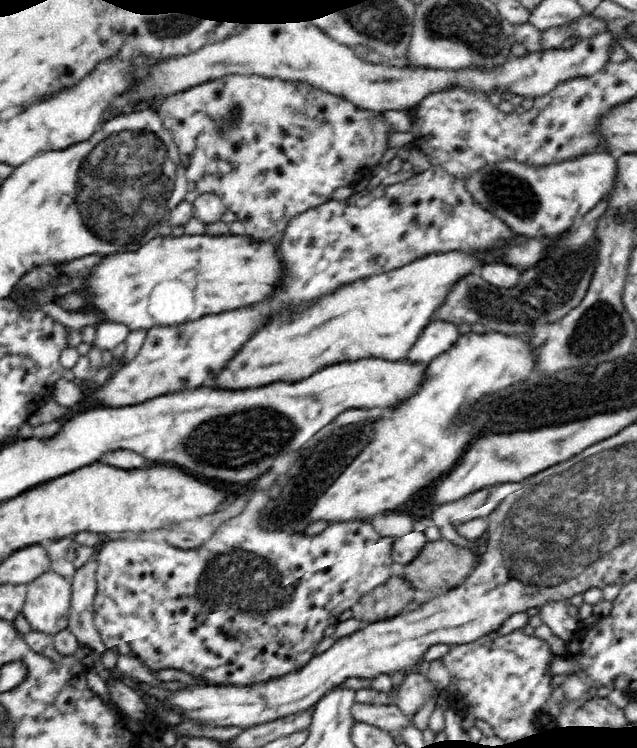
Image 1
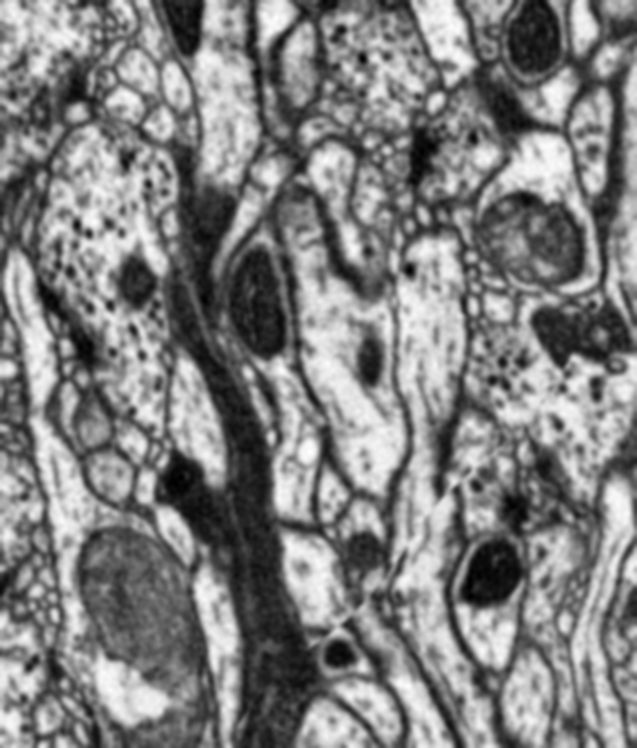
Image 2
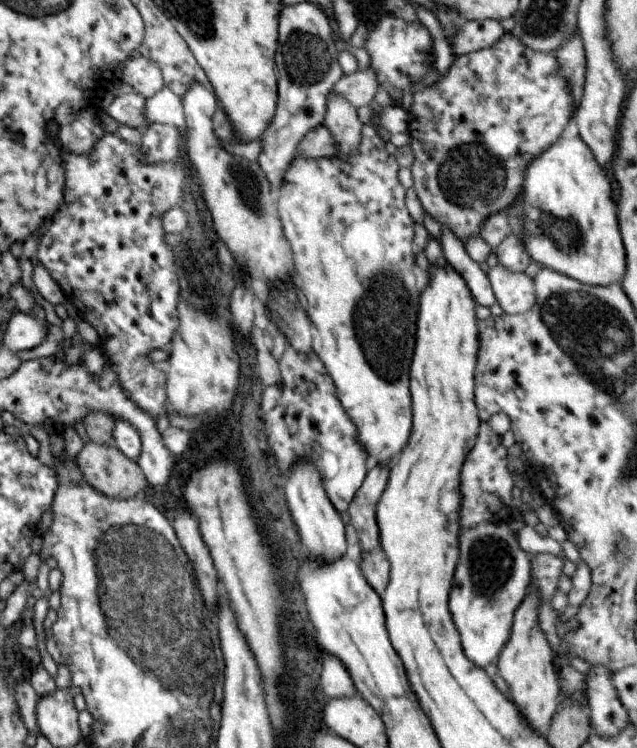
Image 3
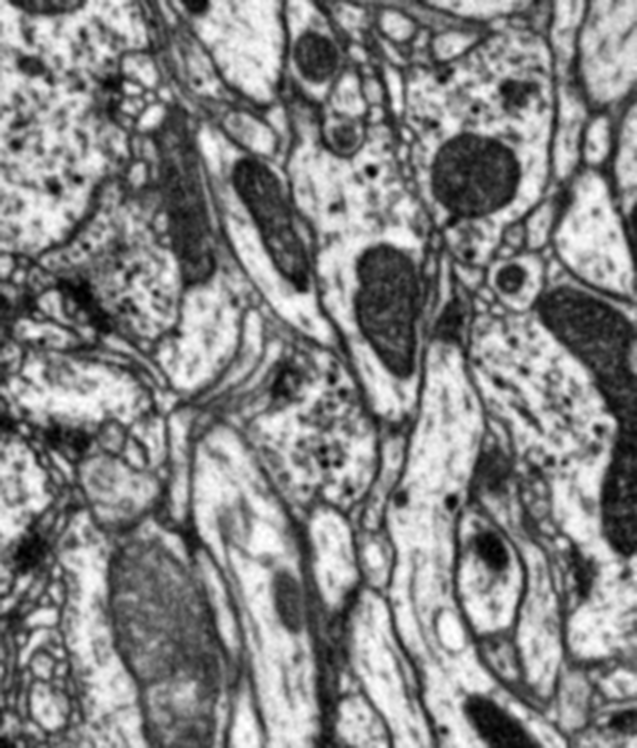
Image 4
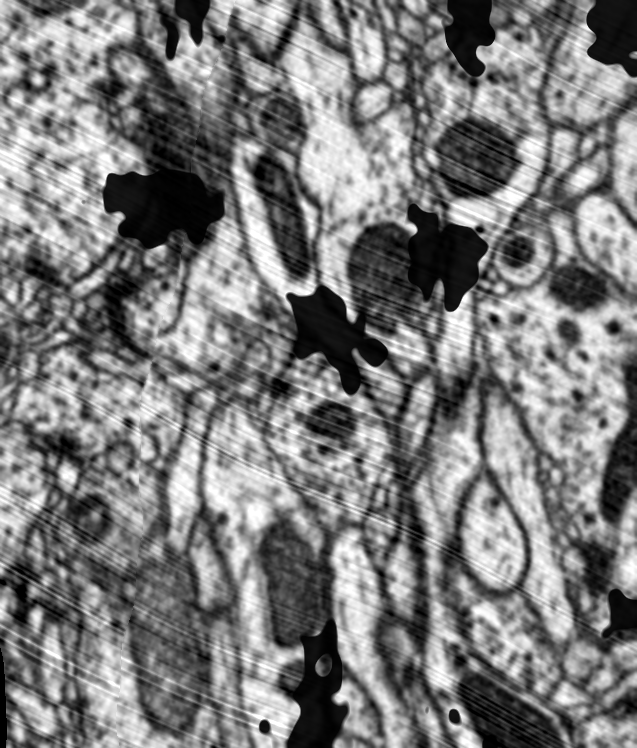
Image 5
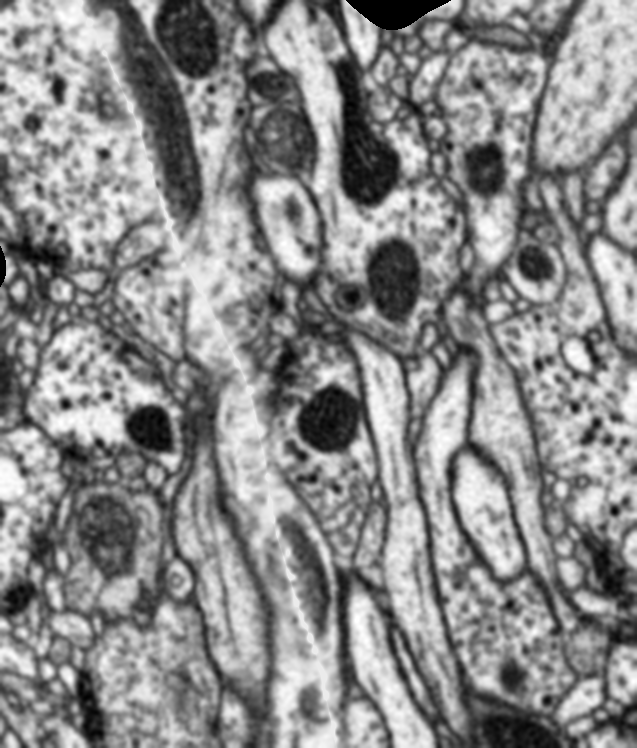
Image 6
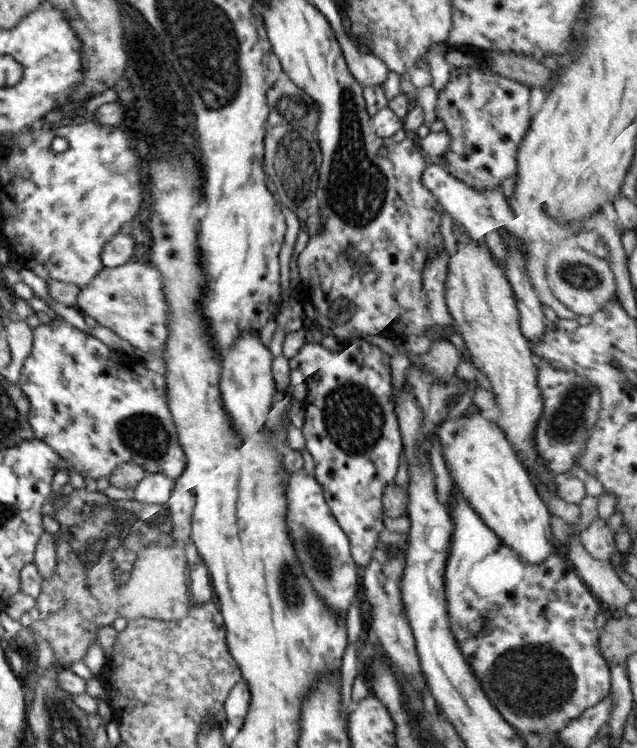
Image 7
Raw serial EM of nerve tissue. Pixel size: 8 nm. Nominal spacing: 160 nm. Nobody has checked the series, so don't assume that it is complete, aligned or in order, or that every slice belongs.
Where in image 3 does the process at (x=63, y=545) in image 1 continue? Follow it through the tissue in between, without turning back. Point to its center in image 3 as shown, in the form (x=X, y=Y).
(x=161, y=143)

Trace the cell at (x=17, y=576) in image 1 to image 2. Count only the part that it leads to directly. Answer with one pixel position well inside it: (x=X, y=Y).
(x=176, y=89)

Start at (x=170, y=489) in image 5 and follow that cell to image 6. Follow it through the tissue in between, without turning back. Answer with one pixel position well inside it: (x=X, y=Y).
(x=178, y=577)

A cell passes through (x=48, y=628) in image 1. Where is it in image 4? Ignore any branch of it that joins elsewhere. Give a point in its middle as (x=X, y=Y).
(x=139, y=67)

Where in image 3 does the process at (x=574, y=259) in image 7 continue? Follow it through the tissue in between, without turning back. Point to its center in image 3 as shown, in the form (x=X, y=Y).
(x=515, y=292)

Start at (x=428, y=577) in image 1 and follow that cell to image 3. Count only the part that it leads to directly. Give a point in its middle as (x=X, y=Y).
(x=107, y=469)

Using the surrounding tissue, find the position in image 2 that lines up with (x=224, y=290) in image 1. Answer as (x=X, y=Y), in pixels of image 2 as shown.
(x=409, y=311)

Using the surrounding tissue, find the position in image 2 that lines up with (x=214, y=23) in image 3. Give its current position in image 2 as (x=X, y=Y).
(x=202, y=28)

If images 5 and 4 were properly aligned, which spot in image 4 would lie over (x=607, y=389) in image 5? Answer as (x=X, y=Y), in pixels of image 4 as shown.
(x=602, y=414)

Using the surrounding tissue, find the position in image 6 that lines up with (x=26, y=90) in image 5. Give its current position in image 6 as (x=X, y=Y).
(x=27, y=82)

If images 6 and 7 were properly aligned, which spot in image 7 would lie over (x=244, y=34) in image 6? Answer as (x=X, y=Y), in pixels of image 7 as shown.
(x=257, y=55)

